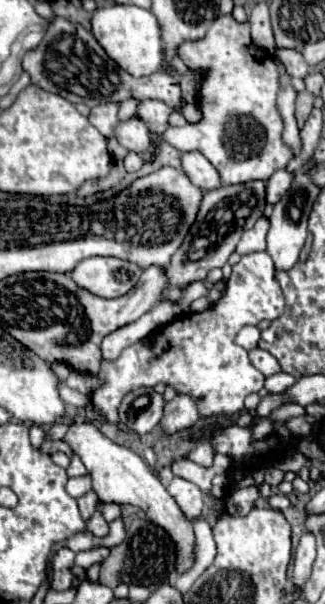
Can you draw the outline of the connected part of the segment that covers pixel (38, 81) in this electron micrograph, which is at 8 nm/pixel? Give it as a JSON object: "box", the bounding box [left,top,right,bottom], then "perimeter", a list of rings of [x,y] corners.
{"box":[23,18,179,108],"perimeter":[[[65,18],[51,20],[39,48],[31,50],[31,54],[25,54],[23,70],[31,76],[31,84],[51,94],[63,96],[73,104],[83,102],[83,104],[89,104],[91,108],[103,102],[123,102],[131,96],[139,100],[147,100],[147,98],[161,100],[171,106],[179,104],[177,78],[165,72],[155,72],[143,78],[133,78],[125,70],[121,72],[119,66],[105,54],[105,50],[99,46],[99,42],[89,30],[85,30],[83,26],[75,26]]]}

